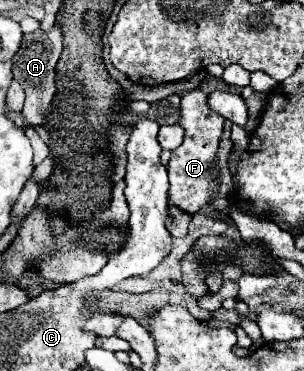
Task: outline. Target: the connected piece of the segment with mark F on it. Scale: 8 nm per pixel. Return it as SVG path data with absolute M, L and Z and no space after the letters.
M190 90L182 96L180 126L184 128L184 142L172 150L170 158L170 194L168 204L194 216L218 194L220 172L218 172L218 144L224 128L224 118L208 106L208 94L202 90Z

